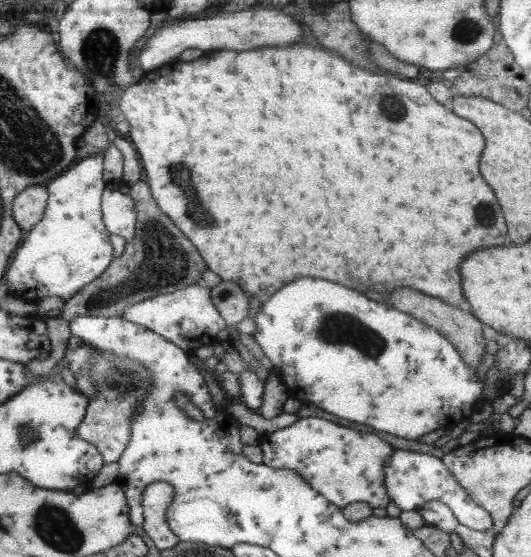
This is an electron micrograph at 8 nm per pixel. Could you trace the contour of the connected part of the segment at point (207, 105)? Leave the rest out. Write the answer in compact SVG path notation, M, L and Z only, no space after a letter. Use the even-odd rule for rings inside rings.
M302 42L285 46L285 49L267 47L255 51L209 51L197 61L164 63L145 73L138 81L133 87L116 93L112 98L112 107L114 116L123 117L130 125L129 137L135 145L141 169L147 173L153 199L197 247L203 261L206 261L206 269L216 273L223 282L239 285L250 300L265 301L265 297L272 296L297 277L319 277L347 285L355 291L359 291L359 285L365 287L365 281L369 279L383 295L393 293L397 287L413 287L470 312L461 287L459 263L467 253L475 251L477 245L479 249L511 245L501 207L479 173L479 157L482 156L486 139L475 124L459 119L452 109L441 105L423 82L412 82L391 74L373 74L369 69L354 66L337 53L305 46ZM145 81L149 81L151 99L141 99L141 85L147 85Z

